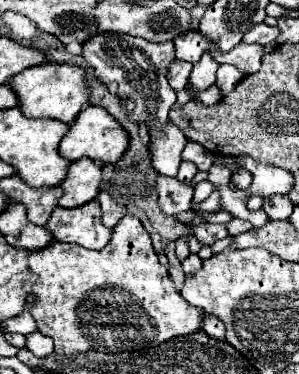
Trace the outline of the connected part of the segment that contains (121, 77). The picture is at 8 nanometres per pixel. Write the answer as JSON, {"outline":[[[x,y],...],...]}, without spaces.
{"outline":[[[98,33],[82,45],[82,57],[94,67],[96,75],[104,85],[116,81],[120,99],[132,99],[136,109],[128,113],[134,123],[144,123],[150,133],[150,157],[152,165],[160,175],[176,177],[182,161],[180,153],[188,143],[184,133],[168,121],[168,111],[176,101],[176,91],[166,81],[166,71],[174,57],[174,43],[150,43],[140,37],[124,33]]]}

